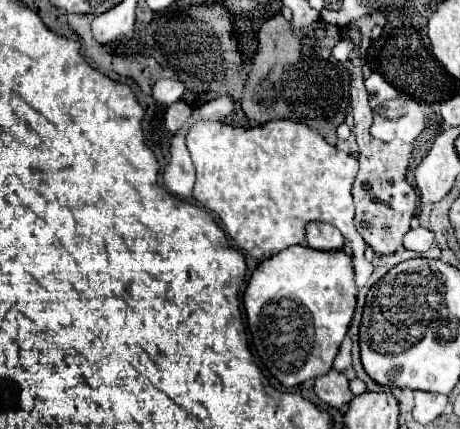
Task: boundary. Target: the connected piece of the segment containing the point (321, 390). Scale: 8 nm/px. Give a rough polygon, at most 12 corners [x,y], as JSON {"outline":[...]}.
{"outline":[[334,369],[316,379],[314,391],[334,409],[352,393],[344,373]]}

